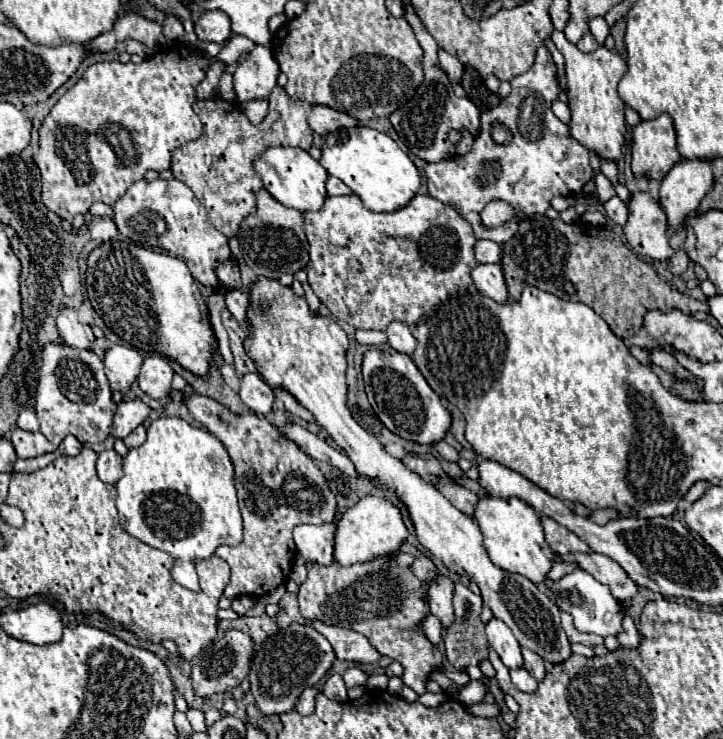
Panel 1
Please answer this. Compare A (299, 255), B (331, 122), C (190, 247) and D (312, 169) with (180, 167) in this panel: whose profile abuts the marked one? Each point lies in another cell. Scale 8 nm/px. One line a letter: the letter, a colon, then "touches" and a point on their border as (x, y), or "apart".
A: touches (250, 213)
B: touches (307, 120)
C: touches (202, 206)
D: touches (266, 149)

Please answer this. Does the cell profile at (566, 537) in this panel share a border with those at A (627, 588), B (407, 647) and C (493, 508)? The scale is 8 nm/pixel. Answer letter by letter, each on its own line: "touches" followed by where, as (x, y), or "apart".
A: touches (571, 552)
B: apart
C: touches (544, 536)

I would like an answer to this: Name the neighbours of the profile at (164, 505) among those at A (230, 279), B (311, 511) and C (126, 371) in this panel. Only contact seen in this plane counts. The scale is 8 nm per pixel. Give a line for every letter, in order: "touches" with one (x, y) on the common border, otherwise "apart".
A: apart
B: touches (234, 484)
C: apart

